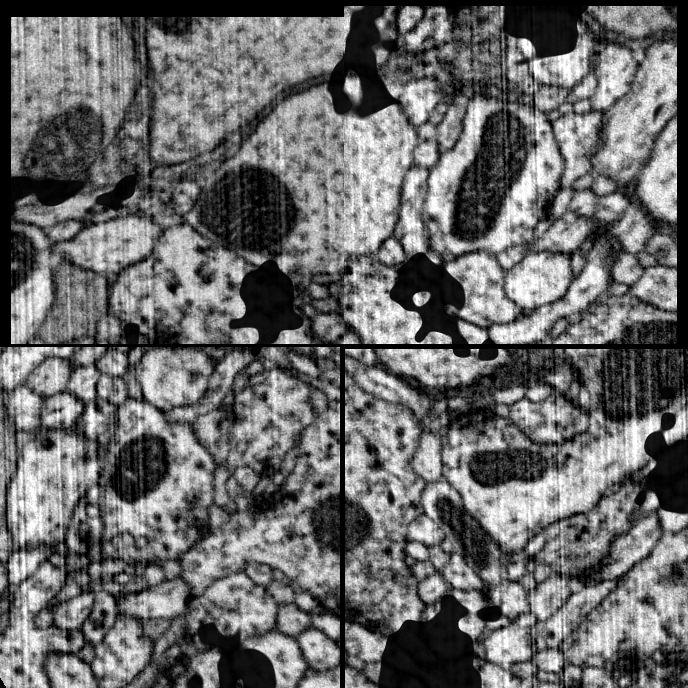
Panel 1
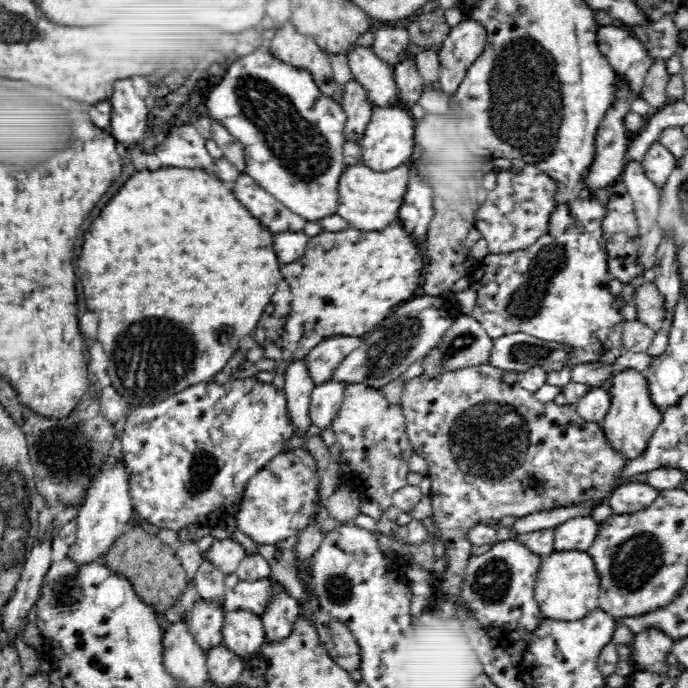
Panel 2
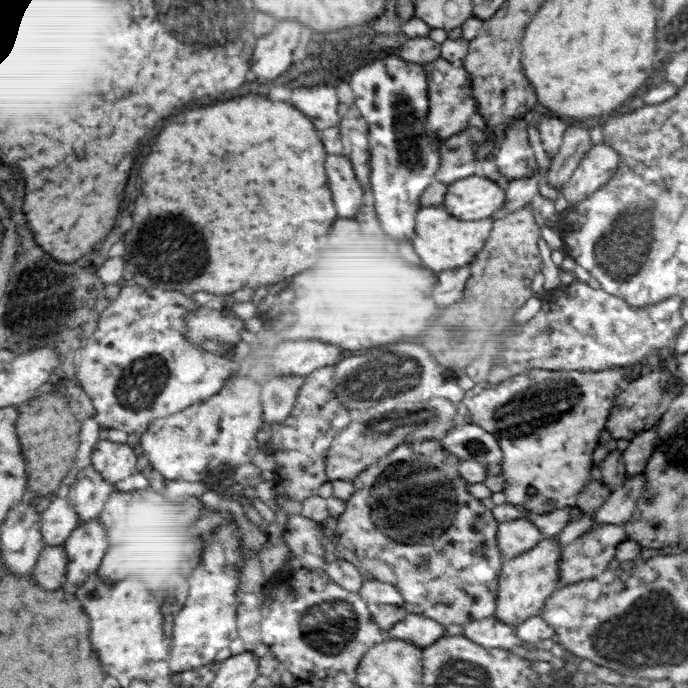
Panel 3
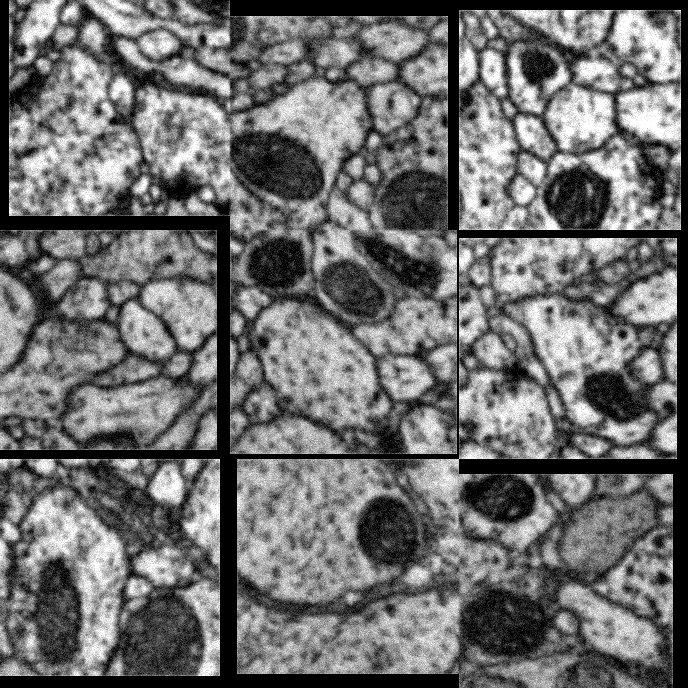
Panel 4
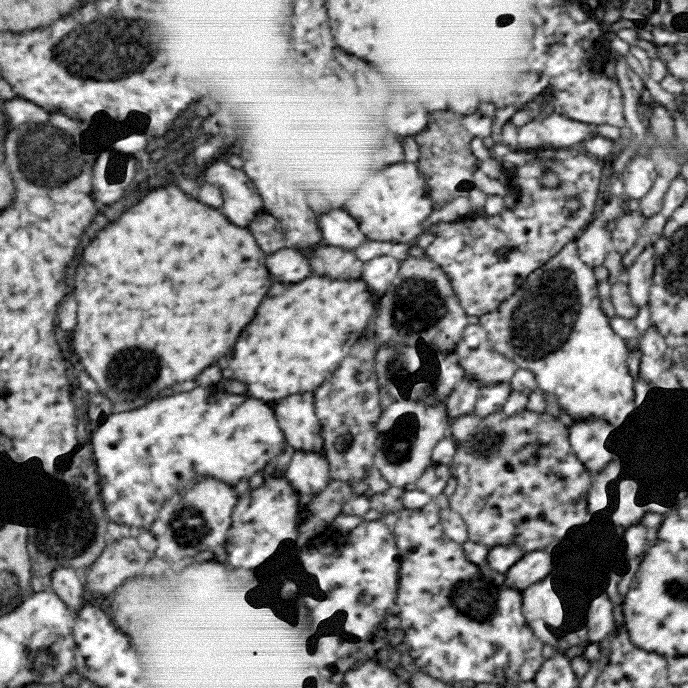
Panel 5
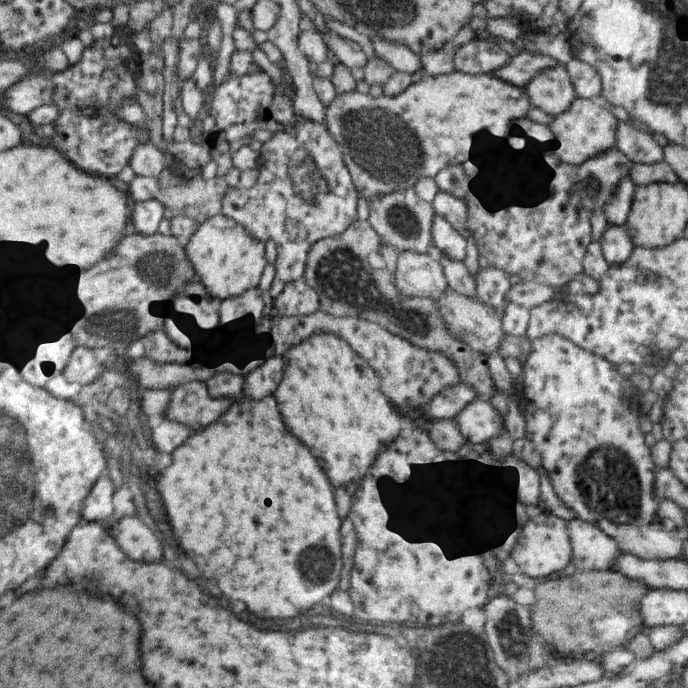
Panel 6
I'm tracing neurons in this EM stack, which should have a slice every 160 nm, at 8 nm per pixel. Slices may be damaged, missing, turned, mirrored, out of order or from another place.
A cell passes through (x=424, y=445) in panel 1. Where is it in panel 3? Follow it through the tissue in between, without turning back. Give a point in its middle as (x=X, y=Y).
(x=375, y=437)

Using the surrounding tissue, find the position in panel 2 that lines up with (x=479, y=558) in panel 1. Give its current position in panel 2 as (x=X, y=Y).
(x=593, y=344)

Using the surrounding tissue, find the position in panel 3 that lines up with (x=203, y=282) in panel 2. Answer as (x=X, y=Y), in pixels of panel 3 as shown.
(x=259, y=215)

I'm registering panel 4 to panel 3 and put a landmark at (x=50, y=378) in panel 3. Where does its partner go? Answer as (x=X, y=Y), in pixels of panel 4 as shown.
(x=535, y=572)

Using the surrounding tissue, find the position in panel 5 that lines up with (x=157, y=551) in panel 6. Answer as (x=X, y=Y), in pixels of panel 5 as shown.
(x=95, y=218)

